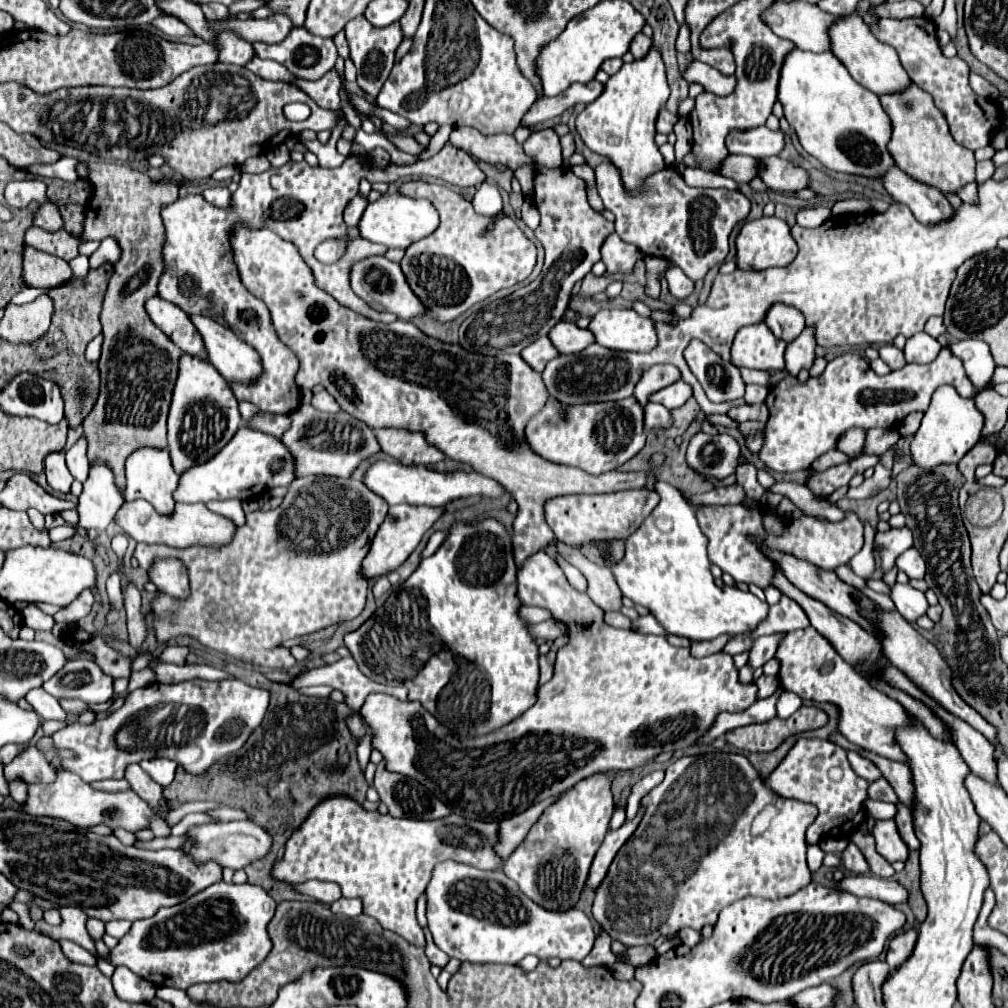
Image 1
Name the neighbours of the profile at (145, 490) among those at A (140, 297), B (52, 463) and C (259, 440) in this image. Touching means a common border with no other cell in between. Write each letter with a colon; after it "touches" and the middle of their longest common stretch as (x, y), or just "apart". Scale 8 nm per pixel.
A: touches (130, 456)
B: apart
C: touches (176, 490)

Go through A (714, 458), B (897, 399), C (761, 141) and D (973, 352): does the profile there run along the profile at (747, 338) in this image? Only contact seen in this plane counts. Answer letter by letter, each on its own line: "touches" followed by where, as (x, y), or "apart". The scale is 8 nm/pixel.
A: apart
B: touches (779, 380)
C: apart
D: apart

